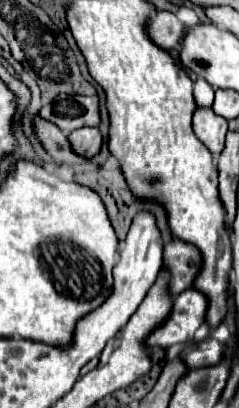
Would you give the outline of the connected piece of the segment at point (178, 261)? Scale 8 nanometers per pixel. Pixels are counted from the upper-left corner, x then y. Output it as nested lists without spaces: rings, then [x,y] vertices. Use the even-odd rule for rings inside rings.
[[[174,239],[166,243],[166,253],[164,253],[164,265],[170,265],[174,269],[174,295],[190,289],[200,275],[202,269],[202,253],[198,247]]]

